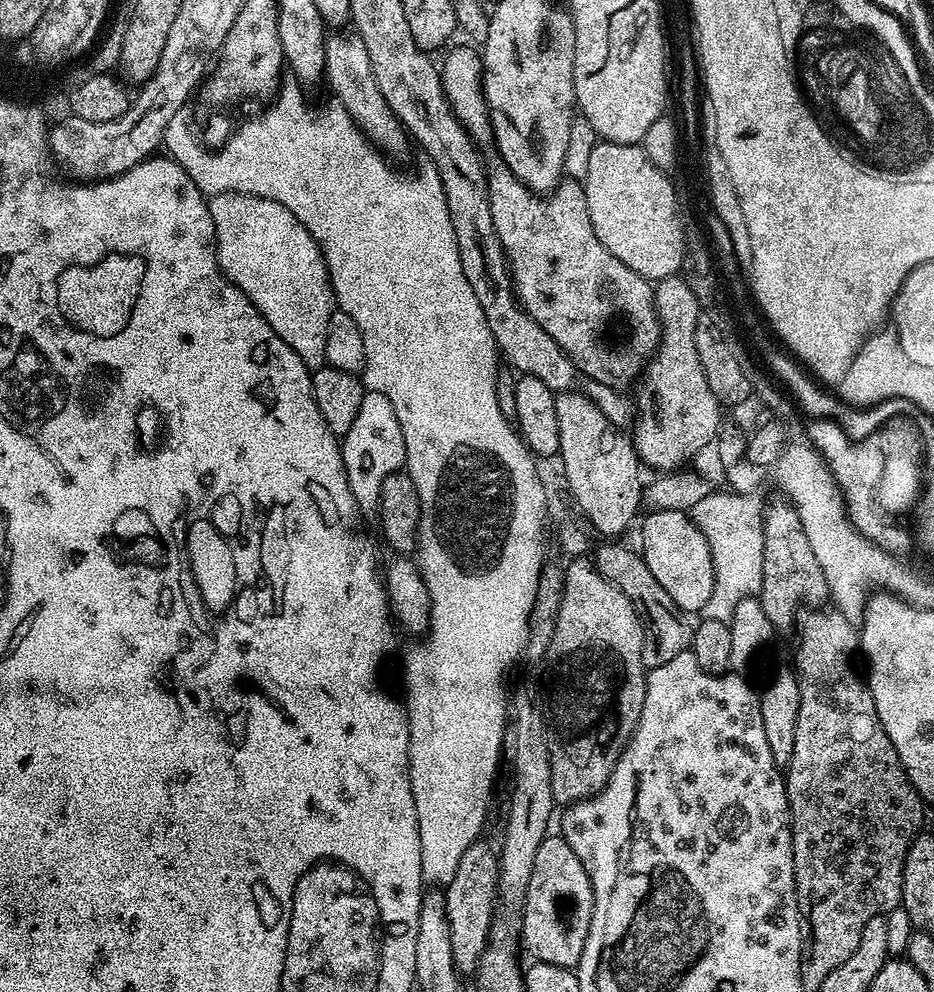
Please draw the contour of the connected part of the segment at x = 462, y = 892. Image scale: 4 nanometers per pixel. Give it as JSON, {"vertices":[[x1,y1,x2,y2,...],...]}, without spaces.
{"vertices":[[481,838,474,841,470,850,462,854,458,871,443,889,446,902,446,922,450,922,450,950,454,962,461,973,471,973,480,962,480,956,488,945,488,931,492,928,492,918,496,905,496,887,500,877,500,857,495,847,491,848]]}

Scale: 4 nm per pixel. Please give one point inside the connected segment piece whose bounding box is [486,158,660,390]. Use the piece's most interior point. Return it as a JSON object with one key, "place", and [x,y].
{"place":[603,315]}

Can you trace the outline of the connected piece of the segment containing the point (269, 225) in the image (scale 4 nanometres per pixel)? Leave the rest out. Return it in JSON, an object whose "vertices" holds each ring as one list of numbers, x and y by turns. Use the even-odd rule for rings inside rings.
{"vertices":[[241,192,211,197,208,209,214,218,216,257,225,278,248,295,274,334,302,358,308,369,325,367,326,330,330,330,334,297,324,255,310,230,286,206]]}

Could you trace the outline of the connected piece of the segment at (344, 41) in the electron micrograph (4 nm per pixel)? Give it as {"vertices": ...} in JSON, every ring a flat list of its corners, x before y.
{"vertices":[[332,34,324,41,326,58,324,59,323,79,328,80,328,88,336,95,335,103,350,114,350,118,364,131,364,137,375,148,385,154,404,152,410,148,410,137,398,118,386,106,386,98,382,98,382,90,378,90,378,82,374,82,374,70,370,70,370,54,366,54,366,46,362,46,359,36,349,34]]}

